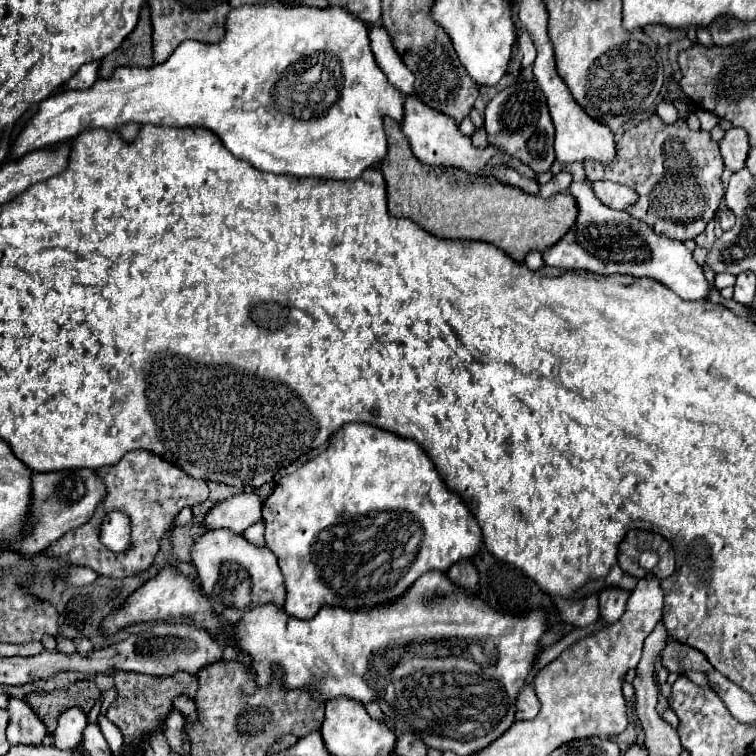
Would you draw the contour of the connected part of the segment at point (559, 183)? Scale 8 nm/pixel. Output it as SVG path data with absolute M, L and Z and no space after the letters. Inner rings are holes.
M559 172L559 174L555 174L547 184L543 184L543 186L541 186L539 196L549 198L549 196L553 196L553 194L567 192L569 184L571 184L571 174L569 174L569 172Z

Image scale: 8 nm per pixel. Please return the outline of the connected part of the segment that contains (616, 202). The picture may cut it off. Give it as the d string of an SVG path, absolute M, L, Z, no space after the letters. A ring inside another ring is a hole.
M593 182L591 184L597 198L601 198L603 204L623 210L627 206L631 206L631 202L635 202L635 192L627 190L627 186L615 184L615 182Z

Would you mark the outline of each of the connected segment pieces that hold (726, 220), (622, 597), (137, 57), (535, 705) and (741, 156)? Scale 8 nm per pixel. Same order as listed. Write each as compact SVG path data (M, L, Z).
M721 204L719 206L719 222L721 222L721 228L727 232L727 230L731 230L731 226L735 224L735 216L731 214L731 210L725 206L725 204Z
M605 588L599 594L599 608L601 608L601 618L605 622L617 622L617 618L623 614L625 610L625 602L629 598L629 592L621 590L621 588Z
M145 4L135 30L125 38L125 42L115 52L111 52L109 56L105 56L101 60L99 76L109 78L121 66L129 66L129 68L153 66L155 62L153 62L153 42L151 42L153 38L151 38L151 34L153 34L153 30L151 30L151 20L149 20L149 6Z
M523 686L517 694L515 704L517 704L517 714L515 714L517 720L531 720L539 714L539 708L541 708L533 686Z
M731 128L725 132L723 140L719 142L721 148L721 156L725 166L731 172L739 172L745 166L747 154L749 154L749 140L747 140L747 132L743 128Z

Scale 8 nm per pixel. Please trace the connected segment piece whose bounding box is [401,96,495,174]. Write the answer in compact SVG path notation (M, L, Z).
M407 96L405 100L405 120L401 124L403 134L409 138L411 142L411 150L413 154L423 162L423 164L431 164L431 166L451 166L451 168L461 168L465 172L471 174L481 174L483 166L487 164L487 160L491 160L491 156L495 154L493 146L487 148L475 148L471 144L471 136L461 134L459 124L449 118L443 112L437 112L433 108L429 108L427 104L423 104L419 98L415 96Z

